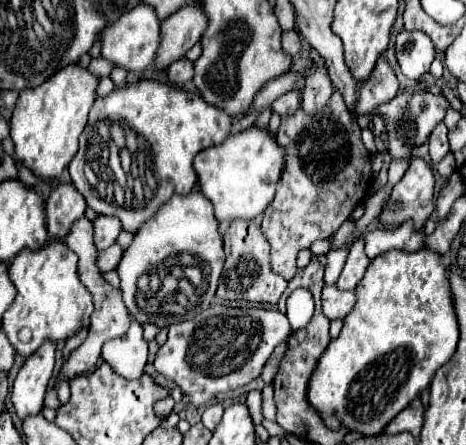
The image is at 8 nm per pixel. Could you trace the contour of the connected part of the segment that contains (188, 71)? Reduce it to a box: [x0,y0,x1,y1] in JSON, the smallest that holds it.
[167,57,193,85]

